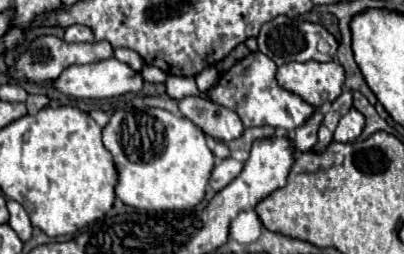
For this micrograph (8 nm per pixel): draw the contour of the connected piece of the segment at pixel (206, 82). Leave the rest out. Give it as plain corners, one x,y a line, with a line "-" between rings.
206,67
202,73
196,75
198,89
200,89
200,91
210,91
212,87
216,87
218,77
220,77
220,73
218,73
214,67

